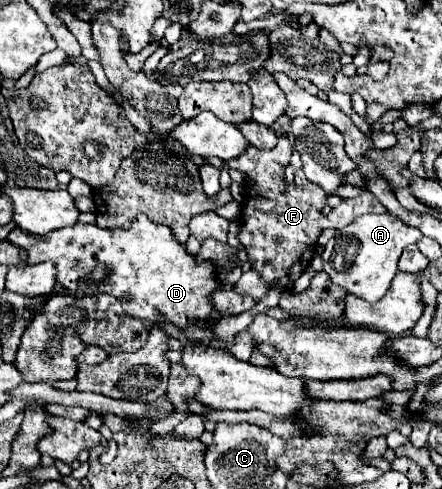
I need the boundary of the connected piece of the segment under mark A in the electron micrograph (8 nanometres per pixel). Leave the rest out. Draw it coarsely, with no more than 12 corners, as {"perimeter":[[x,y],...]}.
{"perimeter":[[361,215],[329,239],[323,271],[375,303],[419,229]]}

